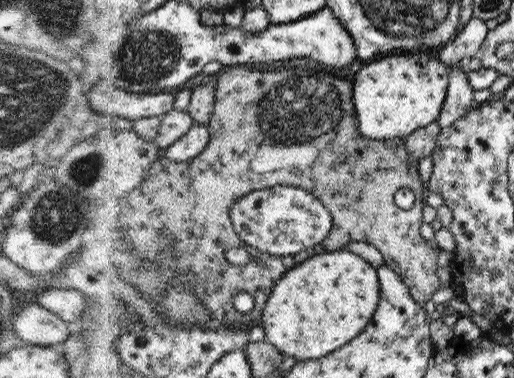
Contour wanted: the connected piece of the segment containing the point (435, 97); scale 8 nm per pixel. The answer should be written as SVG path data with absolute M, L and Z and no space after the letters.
M434 49L411 53L399 53L377 61L369 61L356 72L353 83L353 102L359 117L359 131L369 139L387 140L405 138L413 131L437 122L449 89L450 68L438 60Z

